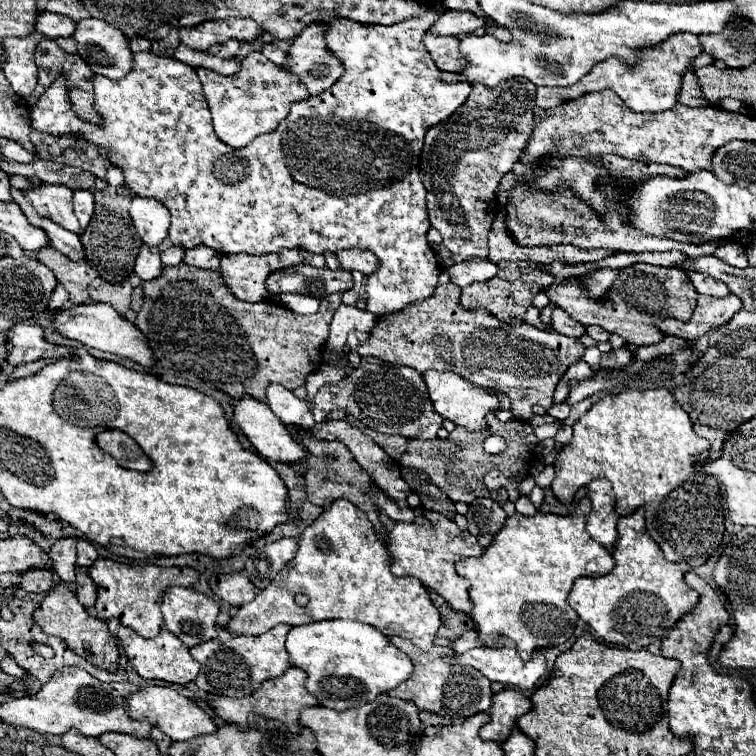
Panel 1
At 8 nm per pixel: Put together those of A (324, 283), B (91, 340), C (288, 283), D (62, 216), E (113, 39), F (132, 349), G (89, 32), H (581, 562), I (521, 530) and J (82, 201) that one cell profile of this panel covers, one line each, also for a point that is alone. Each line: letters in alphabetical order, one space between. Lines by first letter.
A C
B F
D
E G
H I
J

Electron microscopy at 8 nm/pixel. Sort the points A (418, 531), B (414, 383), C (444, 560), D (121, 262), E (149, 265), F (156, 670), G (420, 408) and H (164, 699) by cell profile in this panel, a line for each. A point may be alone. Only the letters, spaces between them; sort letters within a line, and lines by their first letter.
A C
B G
D
E
F
H

